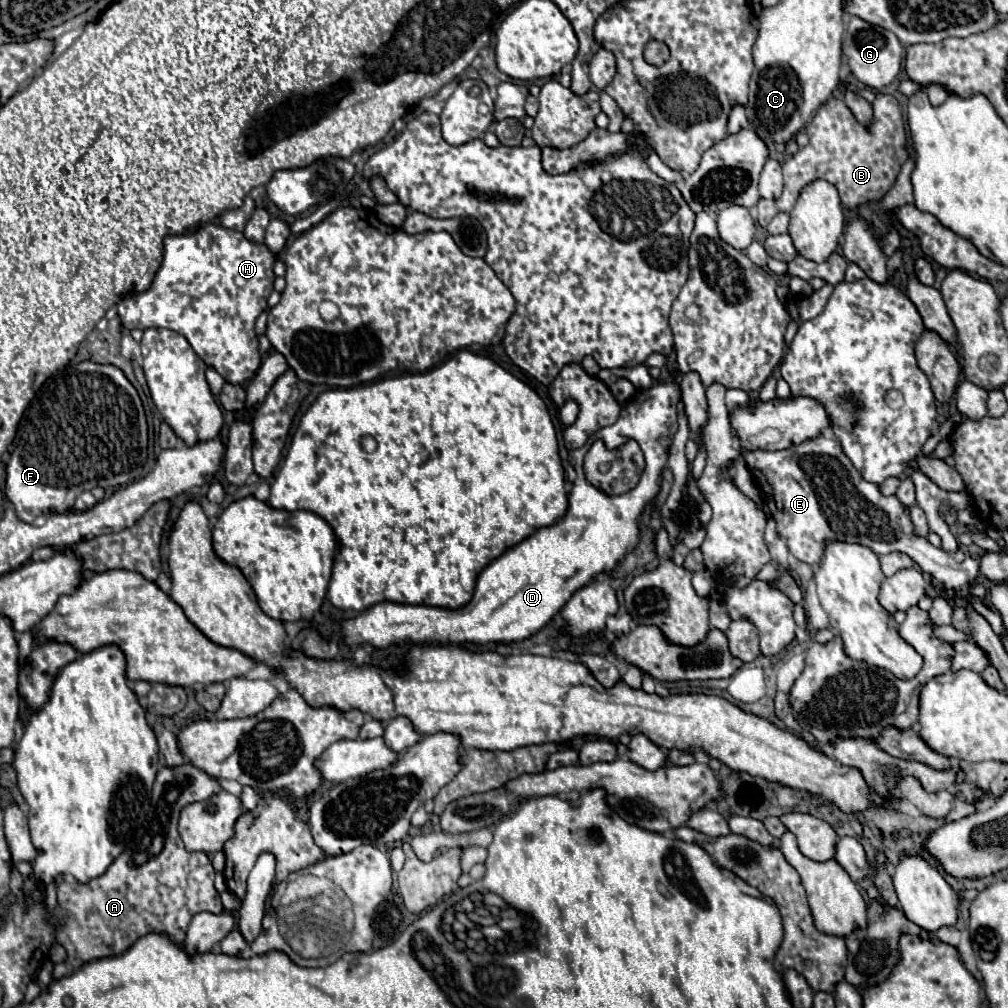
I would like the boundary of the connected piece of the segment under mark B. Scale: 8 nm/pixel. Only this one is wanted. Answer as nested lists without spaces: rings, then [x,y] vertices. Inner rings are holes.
[[[876,95],[876,101],[872,103],[874,107],[874,121],[872,121],[872,129],[864,131],[864,127],[854,119],[852,111],[846,107],[844,101],[840,99],[828,99],[826,103],[822,103],[822,107],[816,111],[816,115],[812,117],[812,123],[808,123],[806,127],[806,135],[808,135],[808,145],[802,147],[796,155],[788,157],[786,163],[782,165],[782,173],[784,173],[784,191],[780,195],[780,199],[774,199],[774,215],[780,211],[792,211],[798,193],[802,191],[804,185],[808,185],[812,179],[826,179],[830,181],[842,199],[842,205],[848,209],[854,209],[870,199],[882,199],[890,187],[896,181],[896,175],[902,167],[902,163],[908,159],[906,153],[906,131],[904,131],[904,121],[902,121],[902,111],[898,107],[898,101],[892,95]]]

